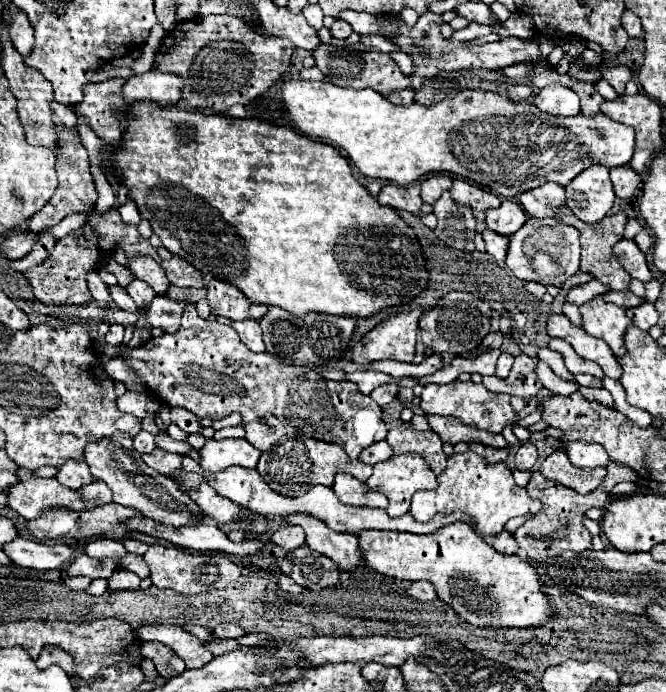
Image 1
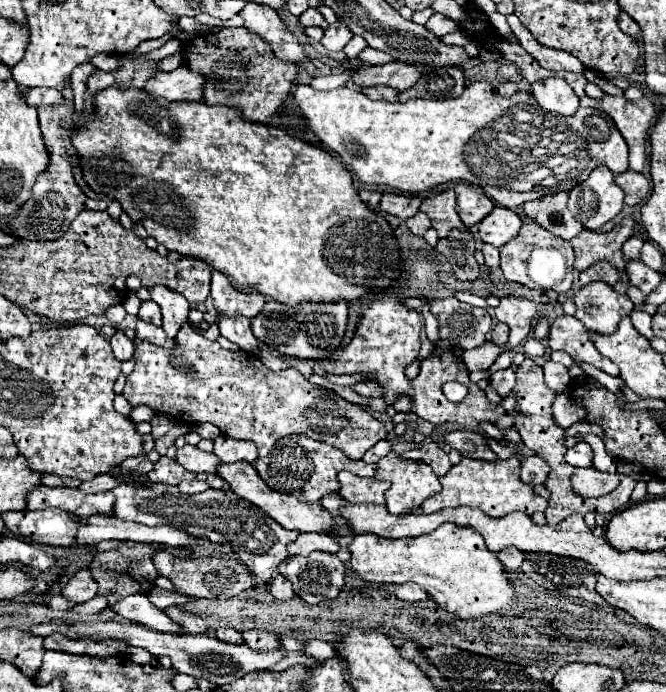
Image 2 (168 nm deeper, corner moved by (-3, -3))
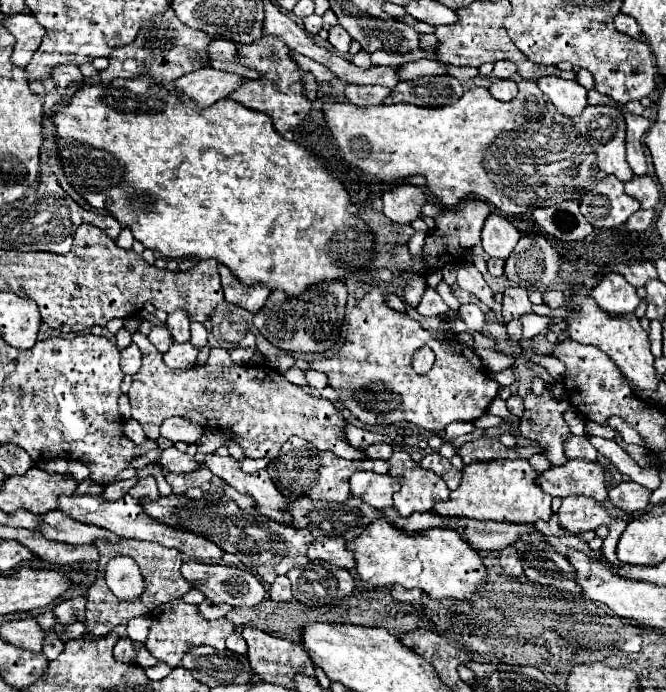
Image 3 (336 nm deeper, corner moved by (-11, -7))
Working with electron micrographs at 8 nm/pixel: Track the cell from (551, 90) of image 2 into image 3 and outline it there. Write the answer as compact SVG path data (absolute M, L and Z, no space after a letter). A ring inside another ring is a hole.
M549 75L543 79L537 79L537 85L563 115L579 115L579 111L587 107L587 89L581 87L575 79L567 81L567 79Z

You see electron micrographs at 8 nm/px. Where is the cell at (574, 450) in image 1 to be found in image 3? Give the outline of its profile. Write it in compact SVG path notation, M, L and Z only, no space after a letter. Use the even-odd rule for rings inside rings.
M569 435L563 443L565 447L565 457L567 459L587 459L587 461L597 461L597 451L595 447L589 443L589 439L585 435L577 437L577 435Z

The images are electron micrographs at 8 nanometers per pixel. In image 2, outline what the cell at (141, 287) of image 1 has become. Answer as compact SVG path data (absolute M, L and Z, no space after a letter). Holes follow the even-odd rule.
M153 299L141 303L139 317L145 319L145 321L149 321L149 323L153 323L153 325L161 325L161 309L159 309L159 305Z

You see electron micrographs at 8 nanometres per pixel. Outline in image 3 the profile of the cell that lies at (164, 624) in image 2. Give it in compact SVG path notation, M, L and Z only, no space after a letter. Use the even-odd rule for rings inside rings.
M147 617L131 619L127 623L127 637L139 645L145 645L145 641L147 641Z

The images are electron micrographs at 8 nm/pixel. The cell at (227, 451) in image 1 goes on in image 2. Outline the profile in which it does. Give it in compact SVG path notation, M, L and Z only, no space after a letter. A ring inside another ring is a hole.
M185 445L183 449L177 449L175 461L179 461L187 471L193 473L217 473L221 465L221 459L215 453L205 453L195 445Z

